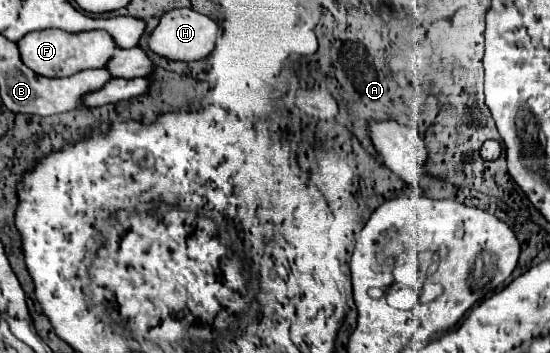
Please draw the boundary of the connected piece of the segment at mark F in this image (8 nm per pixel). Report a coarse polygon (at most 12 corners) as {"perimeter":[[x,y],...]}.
{"perimeter":[[36,30],[16,44],[50,78],[102,68],[118,50],[102,30]]}

